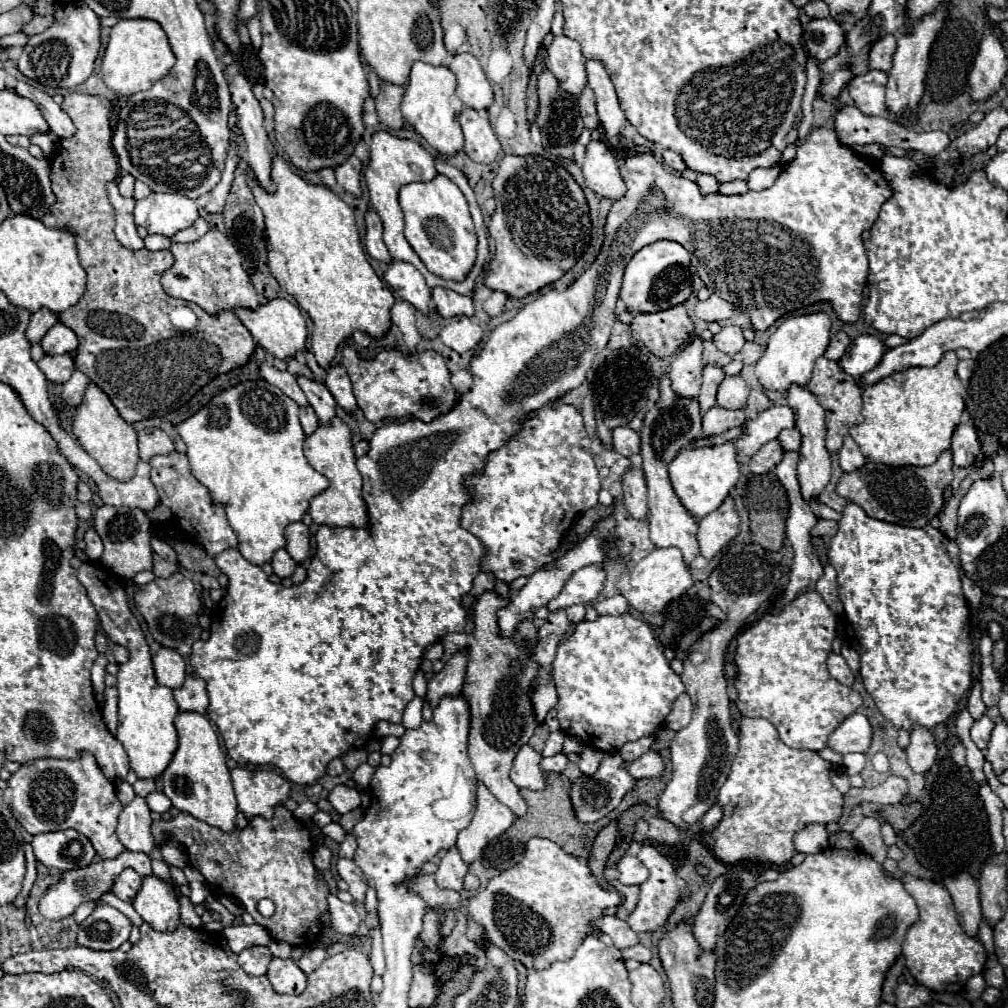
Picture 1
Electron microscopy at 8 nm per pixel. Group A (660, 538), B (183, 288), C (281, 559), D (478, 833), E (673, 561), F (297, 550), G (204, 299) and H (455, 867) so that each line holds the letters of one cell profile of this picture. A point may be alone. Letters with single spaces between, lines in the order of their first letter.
A
B G
C
D
E
F
H

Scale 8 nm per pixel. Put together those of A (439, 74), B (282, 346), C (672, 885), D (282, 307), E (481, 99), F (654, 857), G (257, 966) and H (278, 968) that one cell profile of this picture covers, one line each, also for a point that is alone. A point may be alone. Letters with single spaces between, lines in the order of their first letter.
A
B D
C F
E
G
H

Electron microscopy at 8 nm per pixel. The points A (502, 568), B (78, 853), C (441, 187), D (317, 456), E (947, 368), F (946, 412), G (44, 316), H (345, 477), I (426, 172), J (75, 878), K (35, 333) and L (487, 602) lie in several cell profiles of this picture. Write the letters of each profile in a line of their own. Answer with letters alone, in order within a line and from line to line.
A
B
C
D H
E F
G K
I
J
L

